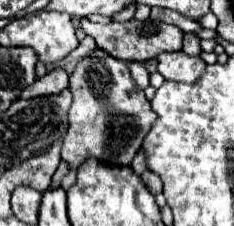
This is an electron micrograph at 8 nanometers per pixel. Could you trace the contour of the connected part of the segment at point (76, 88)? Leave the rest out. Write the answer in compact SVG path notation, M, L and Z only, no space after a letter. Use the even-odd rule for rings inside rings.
M101 49L91 51L89 57L79 61L71 75L69 91L73 103L67 113L69 127L61 147L61 161L69 165L69 173L61 181L65 191L75 183L77 169L87 159L97 159L99 163L115 167L129 167L149 127L155 123L155 113L149 107L145 93L135 85L127 63L113 59Z

